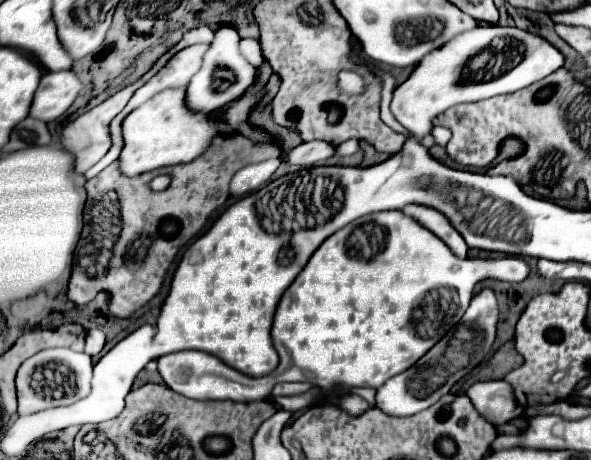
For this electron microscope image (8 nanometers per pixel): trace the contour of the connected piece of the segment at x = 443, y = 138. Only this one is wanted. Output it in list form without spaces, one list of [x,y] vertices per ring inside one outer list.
[[[435,126],[435,128],[431,130],[431,136],[433,136],[435,144],[441,146],[441,148],[445,148],[445,146],[449,144],[449,140],[451,140],[451,132],[449,132],[447,128],[443,128],[443,126]]]

